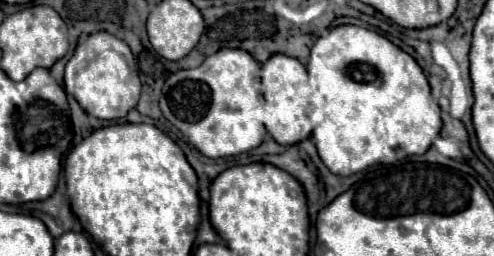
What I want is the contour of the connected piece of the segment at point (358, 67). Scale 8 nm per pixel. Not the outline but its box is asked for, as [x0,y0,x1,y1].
[305,26,442,176]

